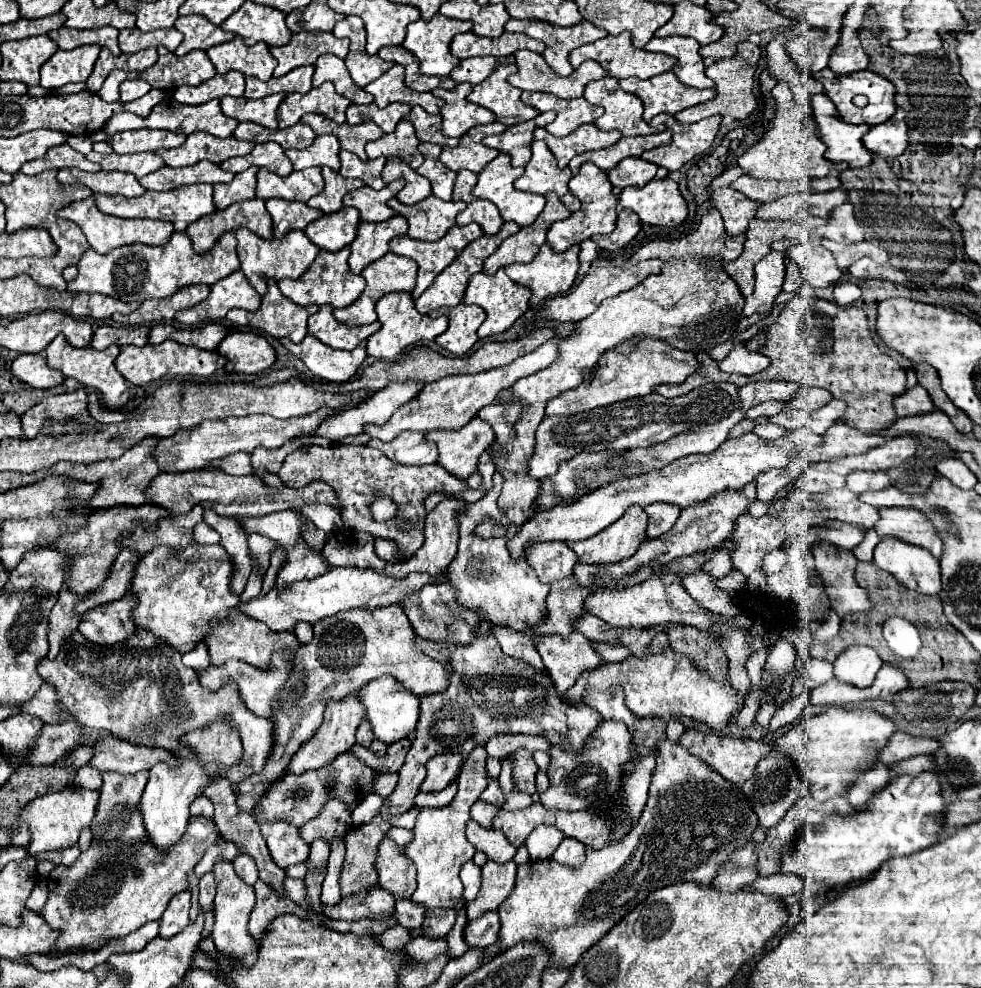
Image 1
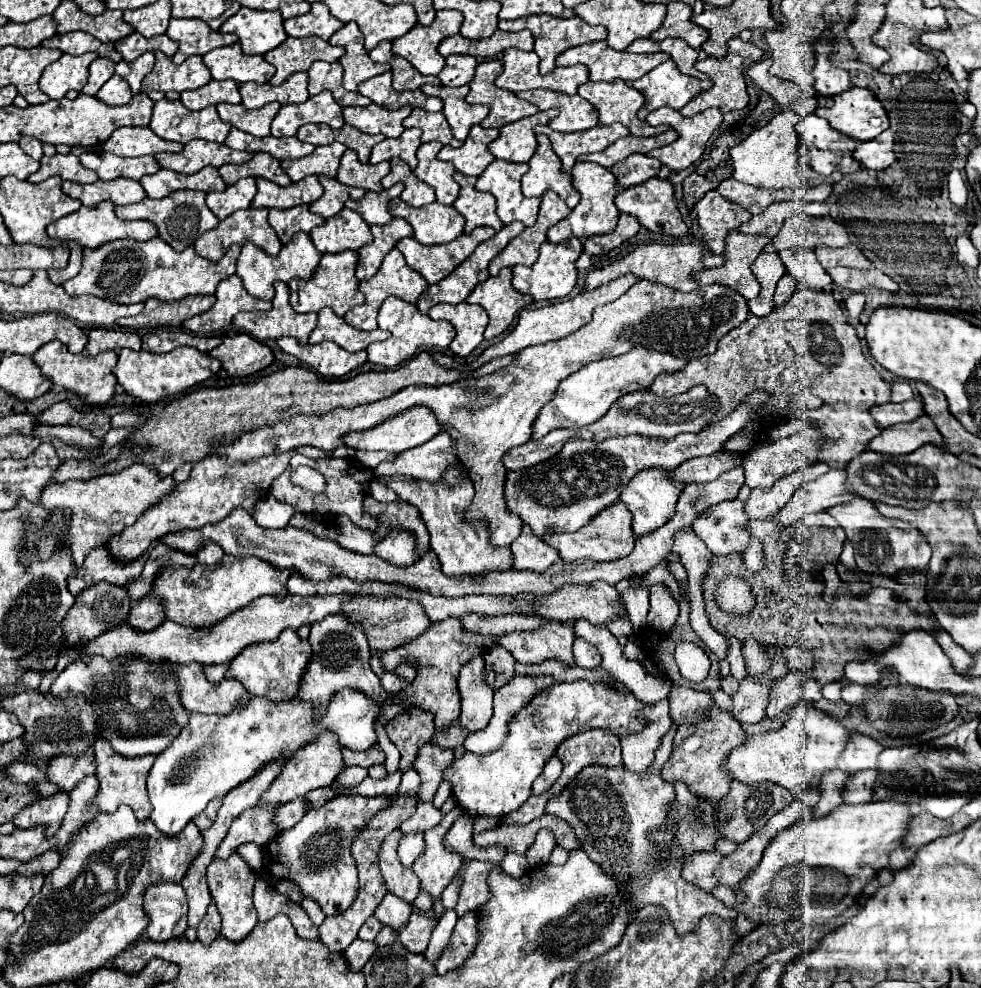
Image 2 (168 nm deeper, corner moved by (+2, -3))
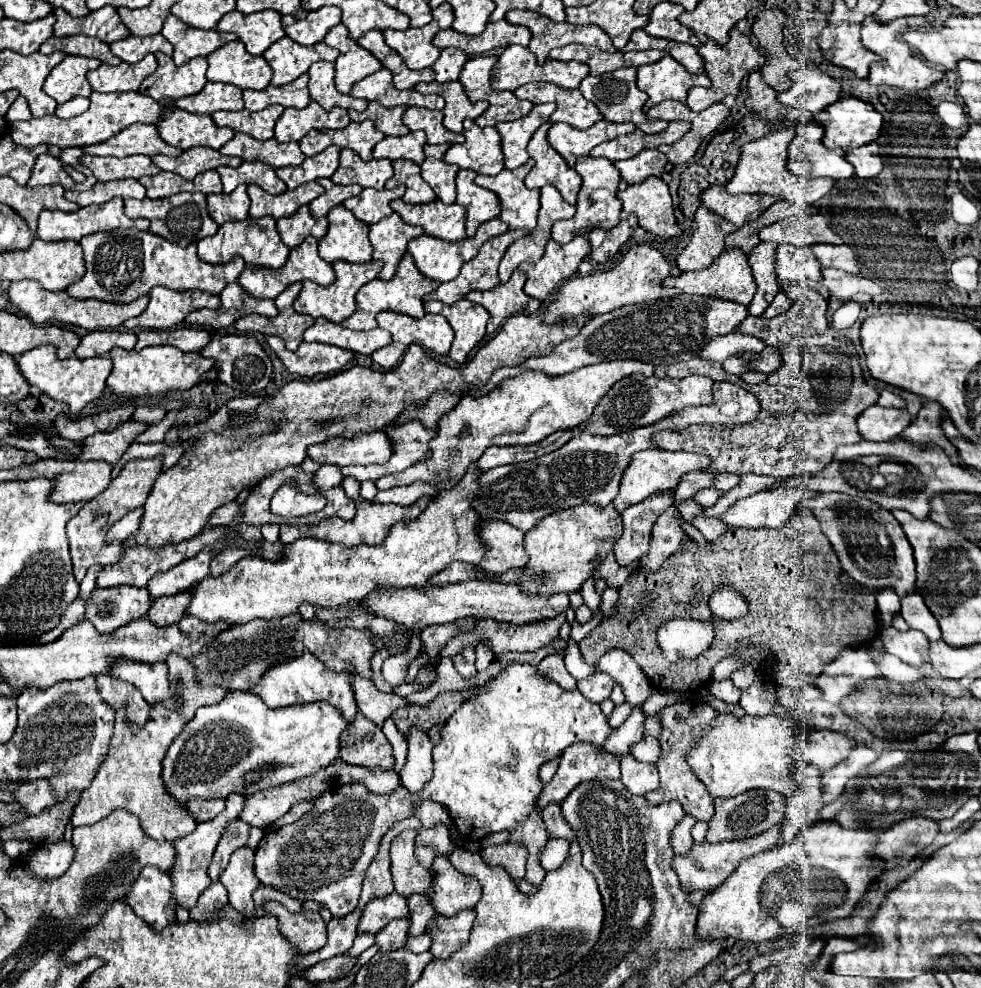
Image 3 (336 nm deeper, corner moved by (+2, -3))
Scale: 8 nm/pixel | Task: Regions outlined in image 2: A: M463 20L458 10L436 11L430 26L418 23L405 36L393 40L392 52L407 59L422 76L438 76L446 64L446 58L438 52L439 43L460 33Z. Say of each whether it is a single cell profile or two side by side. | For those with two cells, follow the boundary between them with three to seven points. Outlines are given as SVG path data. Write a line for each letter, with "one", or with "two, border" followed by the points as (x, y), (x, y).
A: one

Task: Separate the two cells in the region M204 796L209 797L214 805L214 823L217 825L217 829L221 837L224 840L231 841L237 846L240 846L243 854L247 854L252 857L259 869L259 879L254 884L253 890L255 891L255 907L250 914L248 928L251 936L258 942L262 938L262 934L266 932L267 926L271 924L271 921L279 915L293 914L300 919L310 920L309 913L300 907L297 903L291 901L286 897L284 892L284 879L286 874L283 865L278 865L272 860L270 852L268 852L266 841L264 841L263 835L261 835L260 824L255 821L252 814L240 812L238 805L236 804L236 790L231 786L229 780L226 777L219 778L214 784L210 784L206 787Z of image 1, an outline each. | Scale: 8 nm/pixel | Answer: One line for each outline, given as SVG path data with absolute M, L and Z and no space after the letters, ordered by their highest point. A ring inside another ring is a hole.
M224 776L219 778L214 784L206 787L204 796L209 797L211 802L213 802L214 823L217 825L220 836L224 837L224 840L231 841L237 846L240 846L243 854L252 857L257 864L257 869L259 869L259 879L267 882L267 885L271 885L281 896L286 897L283 890L283 881L286 879L283 865L278 865L272 860L271 854L267 849L266 841L264 841L263 835L261 835L260 824L255 821L252 814L239 811L238 805L236 804L236 790L232 788L230 781Z
M261 879L256 882L253 886L256 902L248 923L249 932L256 942L261 940L267 926L279 915L293 914L300 919L310 920L309 913L303 907L281 896L274 887L267 885L267 882Z

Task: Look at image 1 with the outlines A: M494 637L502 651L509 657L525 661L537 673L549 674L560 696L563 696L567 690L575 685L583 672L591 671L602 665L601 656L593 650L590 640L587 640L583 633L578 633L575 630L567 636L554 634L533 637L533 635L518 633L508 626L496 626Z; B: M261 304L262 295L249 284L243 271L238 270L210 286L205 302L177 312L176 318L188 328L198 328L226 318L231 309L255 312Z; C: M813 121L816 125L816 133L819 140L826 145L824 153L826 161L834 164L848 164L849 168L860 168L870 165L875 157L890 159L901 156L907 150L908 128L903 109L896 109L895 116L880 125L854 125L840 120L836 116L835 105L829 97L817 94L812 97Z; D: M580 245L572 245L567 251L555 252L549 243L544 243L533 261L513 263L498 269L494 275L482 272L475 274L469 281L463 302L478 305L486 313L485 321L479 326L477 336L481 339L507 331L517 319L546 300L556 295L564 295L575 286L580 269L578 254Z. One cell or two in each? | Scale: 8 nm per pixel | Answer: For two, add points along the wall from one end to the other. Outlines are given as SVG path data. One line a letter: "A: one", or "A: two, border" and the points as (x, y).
A: two, border (533, 637), (533, 645), (546, 672)
B: one
C: two, border (871, 127), (862, 137), (862, 145), (875, 156)
D: two, border (505, 268), (504, 272), (511, 279), (530, 291), (528, 302), (531, 308)

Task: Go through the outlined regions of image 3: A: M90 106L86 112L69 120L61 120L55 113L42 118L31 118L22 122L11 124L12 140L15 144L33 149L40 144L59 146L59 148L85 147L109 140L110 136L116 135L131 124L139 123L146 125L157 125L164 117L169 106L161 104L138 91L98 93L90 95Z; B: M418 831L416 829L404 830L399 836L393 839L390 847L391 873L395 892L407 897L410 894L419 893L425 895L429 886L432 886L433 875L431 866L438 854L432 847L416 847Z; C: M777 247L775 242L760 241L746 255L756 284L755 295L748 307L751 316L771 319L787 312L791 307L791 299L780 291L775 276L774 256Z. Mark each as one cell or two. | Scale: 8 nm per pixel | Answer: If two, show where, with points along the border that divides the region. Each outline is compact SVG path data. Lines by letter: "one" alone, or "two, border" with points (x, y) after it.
A: one
B: two, border (416, 847), (417, 858), (429, 869)
C: two, border (780, 291), (768, 304), (759, 316)

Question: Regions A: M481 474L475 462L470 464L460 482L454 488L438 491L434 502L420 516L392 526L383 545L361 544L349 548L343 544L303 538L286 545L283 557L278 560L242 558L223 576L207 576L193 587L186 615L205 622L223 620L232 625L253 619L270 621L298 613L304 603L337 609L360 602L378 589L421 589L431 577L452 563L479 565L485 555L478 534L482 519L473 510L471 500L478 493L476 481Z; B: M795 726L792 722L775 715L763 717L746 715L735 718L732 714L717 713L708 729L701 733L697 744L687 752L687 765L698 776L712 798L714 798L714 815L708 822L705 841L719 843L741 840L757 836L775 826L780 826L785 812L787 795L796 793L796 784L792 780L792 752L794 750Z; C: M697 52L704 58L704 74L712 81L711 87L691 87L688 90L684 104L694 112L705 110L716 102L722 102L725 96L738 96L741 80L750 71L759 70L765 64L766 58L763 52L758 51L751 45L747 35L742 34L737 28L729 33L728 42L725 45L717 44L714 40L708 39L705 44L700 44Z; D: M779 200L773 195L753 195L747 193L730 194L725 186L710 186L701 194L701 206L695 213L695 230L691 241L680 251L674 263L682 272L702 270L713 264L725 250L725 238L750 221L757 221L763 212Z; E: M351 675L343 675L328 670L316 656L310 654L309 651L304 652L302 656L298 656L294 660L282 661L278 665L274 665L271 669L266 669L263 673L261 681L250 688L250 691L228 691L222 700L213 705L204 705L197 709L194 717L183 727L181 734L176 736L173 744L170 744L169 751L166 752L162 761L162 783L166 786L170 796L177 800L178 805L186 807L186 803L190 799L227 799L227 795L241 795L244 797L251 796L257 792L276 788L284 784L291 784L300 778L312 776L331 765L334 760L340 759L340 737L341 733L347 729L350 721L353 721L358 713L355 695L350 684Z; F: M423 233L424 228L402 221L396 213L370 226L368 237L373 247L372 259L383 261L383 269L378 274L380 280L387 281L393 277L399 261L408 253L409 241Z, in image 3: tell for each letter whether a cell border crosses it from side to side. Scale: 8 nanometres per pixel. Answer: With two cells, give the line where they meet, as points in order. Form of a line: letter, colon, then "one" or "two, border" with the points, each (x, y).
A: one
B: two, border (785, 797), (772, 789), (752, 788), (730, 797), (717, 797), (714, 799)
C: one
D: two, border (701, 206), (703, 205), (709, 211), (721, 215), (737, 229)
E: two, border (249, 691), (256, 693), (272, 708), (312, 701), (327, 701), (336, 708), (348, 723)
F: one

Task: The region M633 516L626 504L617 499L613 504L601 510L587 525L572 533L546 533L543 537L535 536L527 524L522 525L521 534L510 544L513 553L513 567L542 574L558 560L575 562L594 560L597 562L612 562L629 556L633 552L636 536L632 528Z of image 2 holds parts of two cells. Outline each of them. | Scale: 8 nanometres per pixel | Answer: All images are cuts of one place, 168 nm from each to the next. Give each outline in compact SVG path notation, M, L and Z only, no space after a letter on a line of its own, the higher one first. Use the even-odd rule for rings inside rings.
M617 499L613 504L601 510L587 525L572 533L546 533L542 539L549 547L555 548L560 559L565 562L594 560L612 562L629 556L633 552L636 536L632 528L633 516L626 504Z
M527 524L522 525L521 534L510 544L510 551L514 569L537 574L542 574L560 560L555 548L549 547L542 537L535 536Z

